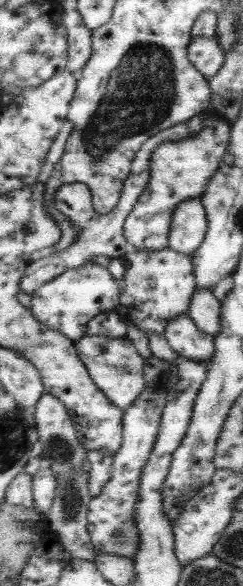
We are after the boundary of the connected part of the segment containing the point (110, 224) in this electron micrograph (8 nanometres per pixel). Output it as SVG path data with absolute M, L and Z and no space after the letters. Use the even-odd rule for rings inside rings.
M201 112L193 116L193 118L181 122L181 124L175 124L175 126L166 128L154 134L151 138L148 138L135 154L129 176L123 181L119 202L113 207L112 211L105 215L95 211L92 203L91 191L86 184L83 184L83 182L71 182L61 185L59 190L55 191L55 206L52 208L54 213L59 216L67 216L69 222L71 222L70 224L73 224L75 228L79 228L78 240L72 245L55 253L51 253L45 258L29 262L24 268L21 280L19 280L20 290L33 296L45 282L53 280L53 278L59 276L59 274L66 270L71 270L83 265L85 261L91 261L91 255L103 255L111 257L114 261L119 261L126 252L133 251L135 249L134 246L129 244L125 238L123 224L125 218L127 218L131 210L133 210L135 202L137 202L137 199L145 190L147 181L149 181L149 175L151 175L151 172L149 172L149 157L151 157L151 152L153 152L157 146L161 145L161 142L166 142L167 140L172 142L173 139L185 139L185 137L193 135L195 131L203 129L203 123L205 123L203 119L207 119L207 113L210 112Z

